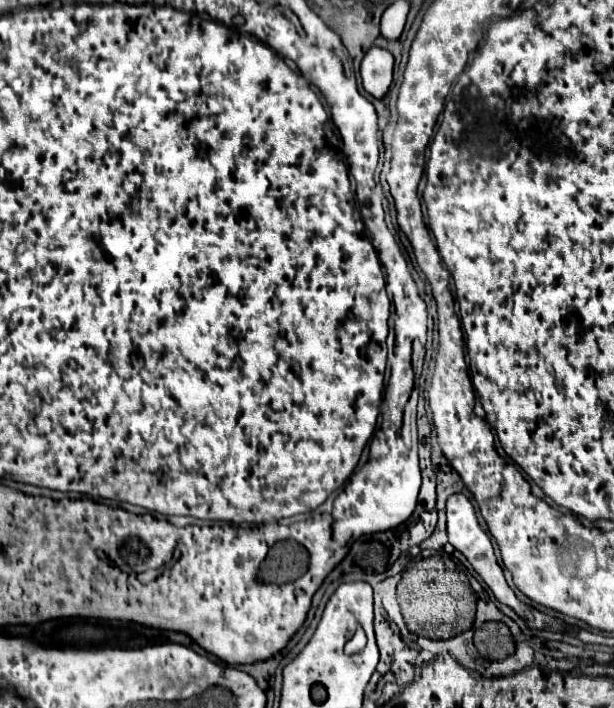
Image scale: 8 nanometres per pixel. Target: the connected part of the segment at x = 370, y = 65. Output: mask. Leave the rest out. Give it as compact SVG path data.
M371 48L361 62L361 80L373 98L383 98L393 82L393 54L383 48Z

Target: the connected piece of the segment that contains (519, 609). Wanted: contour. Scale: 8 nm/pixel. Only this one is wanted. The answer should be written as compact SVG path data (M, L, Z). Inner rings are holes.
M451 494L447 498L447 534L449 534L449 542L469 560L469 564L475 568L475 572L485 580L485 584L491 588L491 592L495 594L495 598L513 608L515 614L519 614L525 622L527 622L527 628L531 629L550 629L556 631L556 629L551 628L548 623L548 616L545 616L543 612L539 610L531 610L529 606L521 604L515 596L515 592L507 586L505 582L505 576L503 576L503 570L501 566L497 564L497 558L495 558L495 552L493 552L493 544L489 540L489 536L481 530L479 522L477 522L477 516L475 516L475 510L473 510L473 504L469 502L469 498L465 494Z

